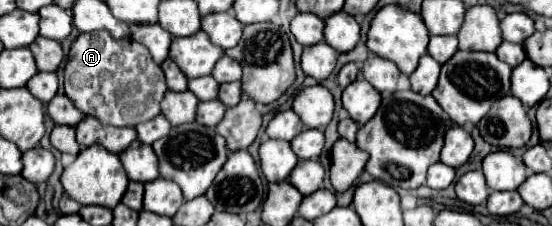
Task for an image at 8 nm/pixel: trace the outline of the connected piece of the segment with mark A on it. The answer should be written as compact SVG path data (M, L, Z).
M108 31L82 33L72 43L66 59L66 67L64 67L64 89L66 89L66 95L72 99L72 103L84 115L96 117L102 125L114 125L114 127L136 127L138 123L150 121L160 113L160 101L168 91L164 73L160 65L154 63L148 49L130 37L114 39Z

